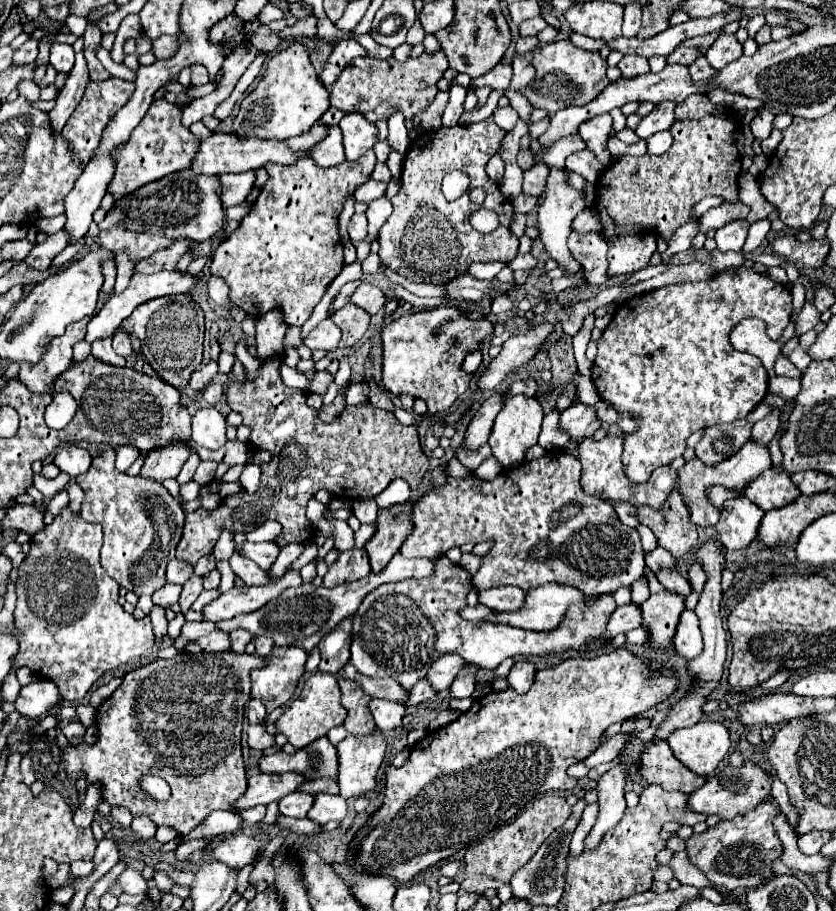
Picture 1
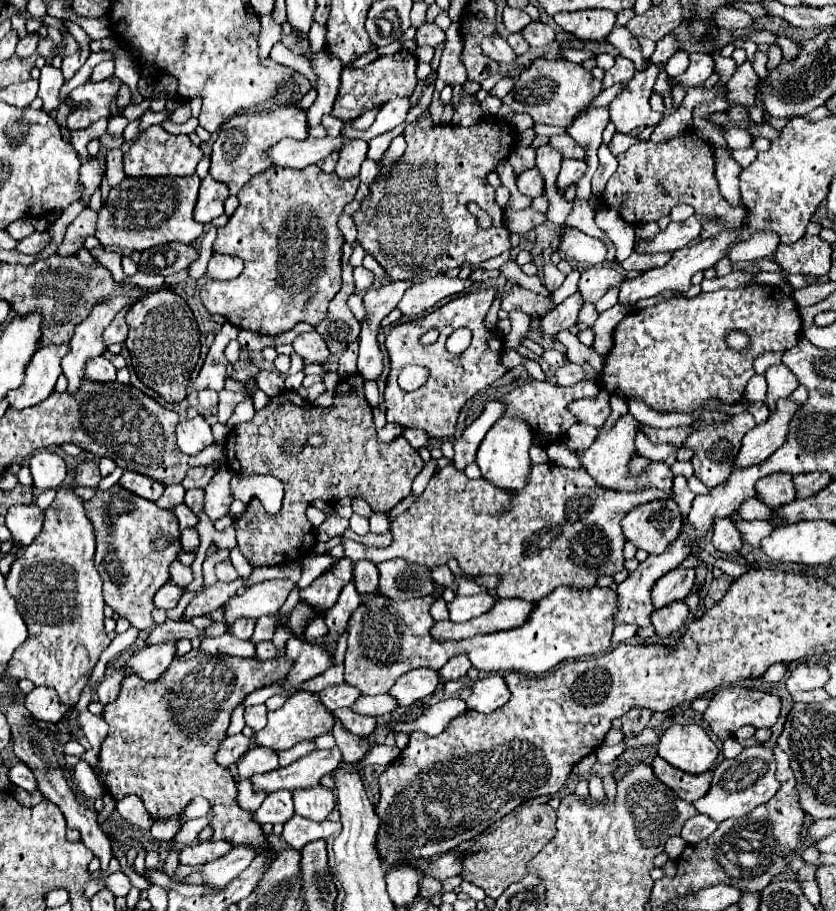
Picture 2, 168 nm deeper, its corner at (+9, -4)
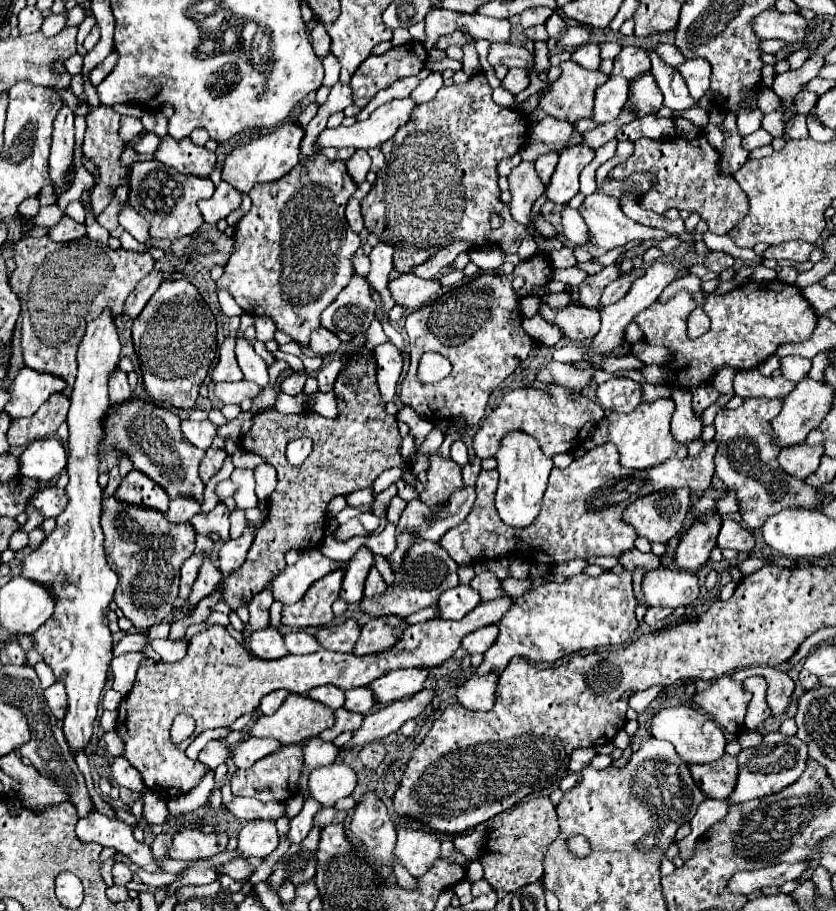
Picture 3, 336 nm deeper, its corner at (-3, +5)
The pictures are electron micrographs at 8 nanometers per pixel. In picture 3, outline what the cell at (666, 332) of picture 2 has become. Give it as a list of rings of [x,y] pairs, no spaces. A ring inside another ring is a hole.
[[[749,282],[725,296],[707,294],[703,310],[709,312],[711,328],[691,340],[687,336],[687,318],[695,310],[693,294],[681,290],[667,302],[655,302],[647,306],[633,318],[633,322],[643,330],[649,344],[669,346],[673,350],[671,360],[665,364],[665,380],[669,386],[693,388],[707,382],[721,366],[731,366],[735,370],[755,368],[767,356],[771,356],[781,344],[803,342],[811,338],[817,316],[809,302],[801,296],[795,286],[775,282]]]

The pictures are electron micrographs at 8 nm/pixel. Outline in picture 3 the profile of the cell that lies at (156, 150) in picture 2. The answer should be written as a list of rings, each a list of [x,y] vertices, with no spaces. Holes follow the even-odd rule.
[[[165,136],[161,140],[159,150],[155,152],[155,160],[179,170],[181,174],[191,174],[199,178],[209,178],[217,164],[217,156],[203,146],[195,146],[189,138],[175,140]]]

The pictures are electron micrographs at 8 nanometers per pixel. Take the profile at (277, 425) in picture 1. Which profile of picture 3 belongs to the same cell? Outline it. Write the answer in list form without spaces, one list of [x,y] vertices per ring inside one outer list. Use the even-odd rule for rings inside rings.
[[[353,346],[343,358],[343,368],[337,376],[333,391],[339,404],[339,418],[327,420],[313,412],[281,414],[261,412],[255,418],[253,428],[239,438],[239,446],[247,452],[263,456],[279,476],[275,492],[267,500],[269,520],[257,528],[255,542],[247,554],[245,566],[224,578],[221,594],[225,594],[227,606],[235,612],[241,604],[249,602],[261,592],[279,570],[285,570],[285,554],[291,548],[307,550],[317,548],[323,540],[327,504],[335,496],[347,496],[361,488],[371,488],[375,478],[393,466],[403,466],[409,484],[415,484],[411,468],[401,460],[397,448],[401,434],[397,430],[395,416],[385,412],[385,402],[377,390],[377,362],[373,362],[373,350],[365,346]],[[295,438],[311,438],[313,452],[301,466],[291,466],[285,458],[285,448]]]

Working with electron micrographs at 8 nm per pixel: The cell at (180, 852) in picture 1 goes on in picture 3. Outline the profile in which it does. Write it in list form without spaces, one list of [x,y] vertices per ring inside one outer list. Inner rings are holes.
[[[167,834],[155,836],[155,840],[153,840],[153,844],[151,844],[153,856],[155,856],[155,858],[165,858],[169,846],[171,846],[171,836],[167,836]]]

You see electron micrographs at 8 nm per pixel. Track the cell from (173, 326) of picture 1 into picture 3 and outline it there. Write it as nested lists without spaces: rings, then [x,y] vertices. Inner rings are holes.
[[[165,280],[159,286],[159,290],[153,294],[153,298],[147,302],[143,312],[133,320],[131,332],[133,332],[135,354],[139,358],[139,366],[143,374],[143,386],[149,398],[169,404],[177,410],[193,408],[199,396],[199,386],[203,384],[217,352],[215,316],[207,306],[207,302],[203,300],[203,296],[197,292],[197,288],[187,280]]]

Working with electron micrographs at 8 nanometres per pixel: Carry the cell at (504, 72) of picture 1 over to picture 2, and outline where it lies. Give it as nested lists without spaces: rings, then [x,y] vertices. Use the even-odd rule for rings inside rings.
[[[503,77],[501,81],[497,81],[497,85],[489,93],[495,95],[495,97],[499,97],[499,99],[503,99],[513,89],[513,85],[515,85],[515,81],[511,77]]]

